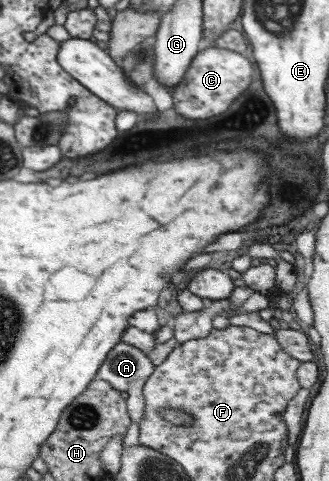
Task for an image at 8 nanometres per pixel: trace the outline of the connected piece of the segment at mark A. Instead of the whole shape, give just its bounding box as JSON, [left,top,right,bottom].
[97,341,152,425]

